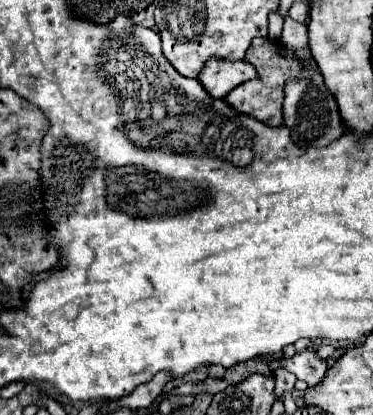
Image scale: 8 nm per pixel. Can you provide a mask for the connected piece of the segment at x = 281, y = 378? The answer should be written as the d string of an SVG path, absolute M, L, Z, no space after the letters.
M280 368L280 370L276 370L274 372L275 377L275 395L277 397L281 397L285 391L293 391L295 389L295 381L297 381L297 377L293 375L293 373L289 372L284 368Z

